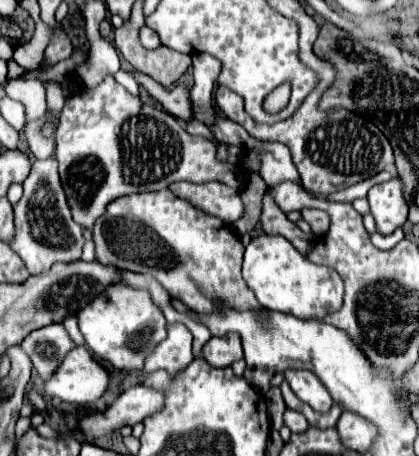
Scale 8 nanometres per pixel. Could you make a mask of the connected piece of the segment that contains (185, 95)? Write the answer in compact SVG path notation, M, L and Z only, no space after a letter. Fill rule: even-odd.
M136 71L136 73L134 73L134 79L136 79L142 87L146 87L146 91L148 91L152 97L156 97L170 115L174 115L174 117L178 117L178 119L182 119L182 121L186 121L186 123L190 123L190 121L194 119L192 105L188 105L188 101L190 101L190 87L188 87L186 83L180 83L180 85L176 85L172 91L166 91L162 85L154 83L154 81L152 81L148 75L144 75L144 73L138 73L138 71Z

